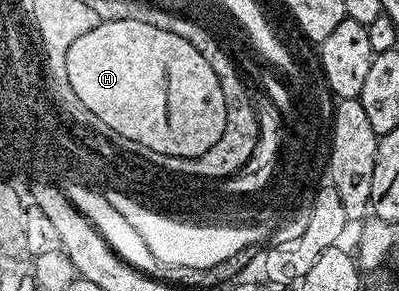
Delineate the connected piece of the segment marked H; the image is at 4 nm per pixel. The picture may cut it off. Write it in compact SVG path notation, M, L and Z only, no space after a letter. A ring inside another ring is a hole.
M109 19L97 27L87 29L85 35L81 35L73 41L67 52L69 80L73 83L73 90L98 119L101 119L106 126L128 139L133 139L136 143L142 143L144 147L149 147L152 151L161 152L165 156L179 157L200 157L209 151L210 147L221 139L221 135L227 126L227 97L221 91L221 83L213 71L208 54L203 53L195 46L194 40L173 35L173 31L161 31L161 27L149 27L149 23L137 21L121 21Z

